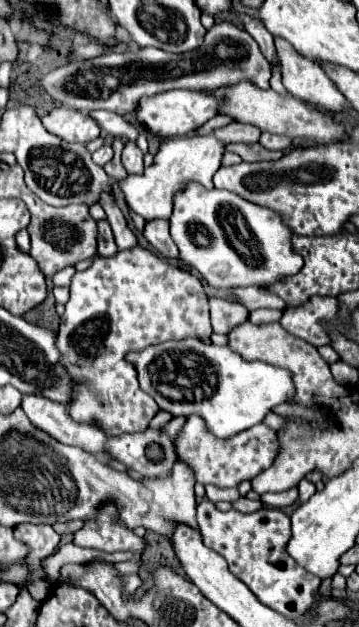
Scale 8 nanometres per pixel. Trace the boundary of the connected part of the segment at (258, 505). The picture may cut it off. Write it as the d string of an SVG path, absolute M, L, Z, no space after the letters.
M238 499L232 503L232 509L240 511L240 513L252 513L262 509L262 501L250 501L250 499Z

